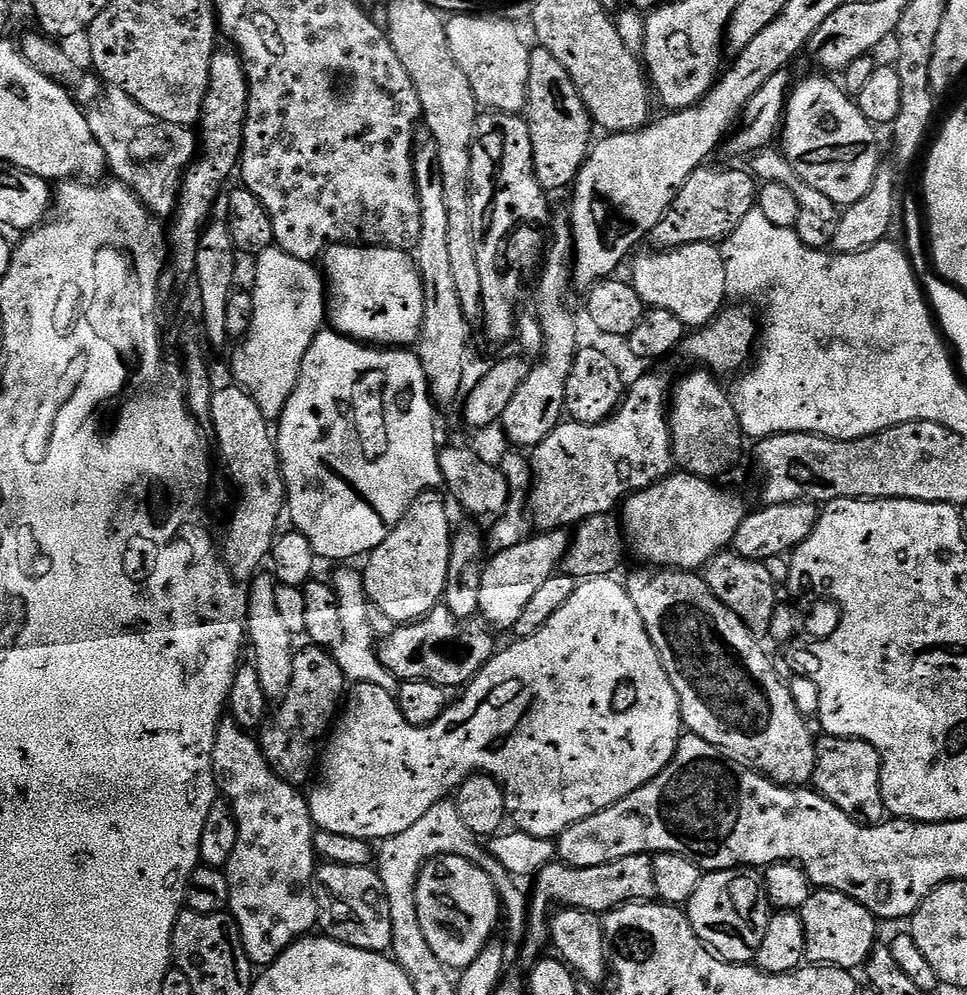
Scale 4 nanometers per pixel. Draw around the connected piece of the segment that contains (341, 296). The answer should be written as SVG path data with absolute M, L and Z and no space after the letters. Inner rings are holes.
M335 244L322 257L322 275L326 281L326 320L331 331L369 346L412 346L419 341L424 287L411 251Z

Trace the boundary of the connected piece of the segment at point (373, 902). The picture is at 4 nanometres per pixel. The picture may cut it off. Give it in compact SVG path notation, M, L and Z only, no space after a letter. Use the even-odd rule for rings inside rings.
M324 862L317 867L314 880L322 893L323 907L324 904L328 907L328 912L321 911L318 916L323 935L367 952L384 954L391 949L390 905L375 867L355 868Z

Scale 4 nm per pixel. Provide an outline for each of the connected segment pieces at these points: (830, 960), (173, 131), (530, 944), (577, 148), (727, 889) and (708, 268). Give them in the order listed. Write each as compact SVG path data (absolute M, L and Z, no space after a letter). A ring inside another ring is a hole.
M821 888L813 891L806 906L798 909L798 915L806 930L804 955L809 965L849 970L863 969L867 965L868 956L878 943L878 918L866 910L866 906L842 892Z
M106 86L103 91L102 96L88 106L86 115L90 132L102 147L109 173L131 189L155 217L171 217L184 173L198 152L195 131L154 117L117 87ZM140 162L146 166L136 166Z
M645 854L642 856L631 856L615 860L602 866L593 868L571 868L569 864L553 862L546 866L542 871L536 873L534 877L536 883L536 893L530 897L530 915L528 917L528 931L526 939L522 945L522 951L526 955L536 958L541 955L540 947L547 945L550 940L550 911L548 907L552 903L560 904L564 908L581 908L583 912L594 912L597 914L607 914L613 908L619 908L620 905L629 902L652 902L657 899L656 887L654 886L654 866L652 865L652 856Z
M539 46L532 48L529 54L526 119L538 182L549 193L559 188L571 189L594 143L592 115L586 110L570 74L566 74L566 66L562 66L550 50Z
M747 866L731 868L725 872L701 875L694 898L686 905L688 920L696 936L713 952L729 964L752 964L756 952L766 938L770 905L764 877Z
M691 244L673 248L670 252L648 250L645 256L638 256L631 261L633 264L630 282L634 286L634 290L638 290L638 298L642 298L642 302L649 309L670 310L670 314L674 314L674 318L682 321L685 329L688 330L699 330L704 325L711 324L720 315L729 299L729 294L726 290L726 266L717 245Z

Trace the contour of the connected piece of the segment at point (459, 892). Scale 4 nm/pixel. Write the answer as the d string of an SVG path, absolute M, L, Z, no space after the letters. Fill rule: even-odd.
M439 856L428 861L417 878L417 910L422 933L437 955L438 961L449 970L463 970L470 966L478 954L493 939L492 931L502 924L502 896L496 893L494 880L466 858Z

